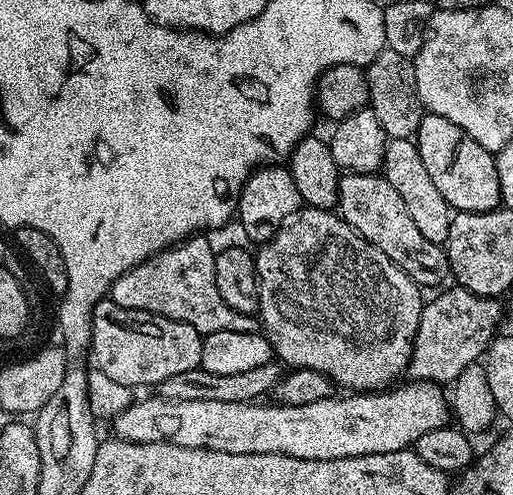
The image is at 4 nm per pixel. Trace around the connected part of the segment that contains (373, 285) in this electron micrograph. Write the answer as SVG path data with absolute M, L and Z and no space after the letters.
M301 208L271 241L257 249L260 250L255 250L254 256L256 281L260 284L258 317L273 354L285 366L325 373L333 386L341 385L344 391L380 391L407 370L426 304L425 298L420 298L421 286L382 255L378 247L354 232L343 217L331 209Z

